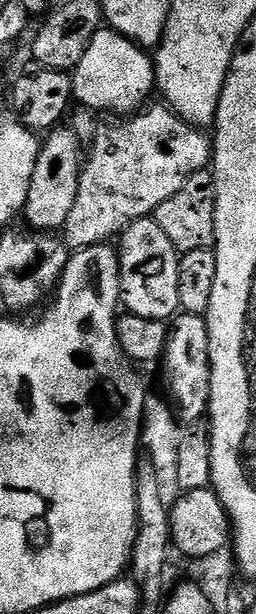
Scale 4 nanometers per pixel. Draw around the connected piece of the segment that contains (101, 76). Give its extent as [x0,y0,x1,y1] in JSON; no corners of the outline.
[72,29,156,109]

